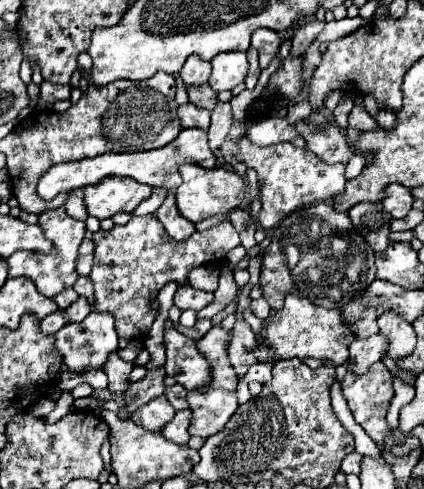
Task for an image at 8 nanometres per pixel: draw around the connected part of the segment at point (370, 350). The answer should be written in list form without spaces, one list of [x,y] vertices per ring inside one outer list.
[[[372,334],[368,338],[358,338],[354,340],[354,344],[350,344],[350,356],[356,360],[356,368],[354,372],[366,372],[366,368],[370,368],[370,364],[374,364],[376,360],[380,360],[388,348],[390,340],[384,334]]]

